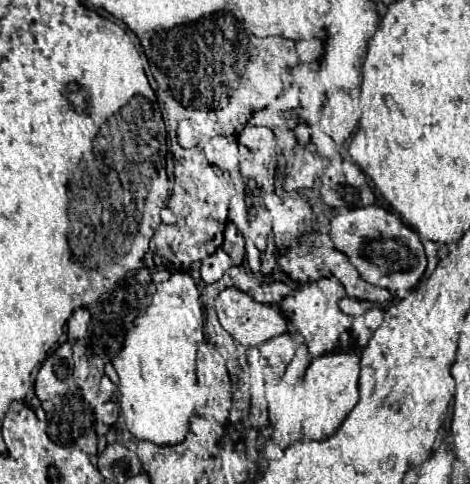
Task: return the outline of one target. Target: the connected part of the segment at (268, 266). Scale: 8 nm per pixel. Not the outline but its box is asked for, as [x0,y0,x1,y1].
[262,251,278,275]

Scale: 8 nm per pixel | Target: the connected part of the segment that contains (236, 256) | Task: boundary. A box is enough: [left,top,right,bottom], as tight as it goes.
[224,225,246,265]

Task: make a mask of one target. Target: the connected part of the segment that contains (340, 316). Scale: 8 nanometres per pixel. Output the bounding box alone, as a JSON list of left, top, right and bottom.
[294,285,352,359]

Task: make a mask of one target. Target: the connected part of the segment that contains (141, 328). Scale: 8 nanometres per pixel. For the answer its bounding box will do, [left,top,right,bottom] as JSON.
[112,277,204,445]

